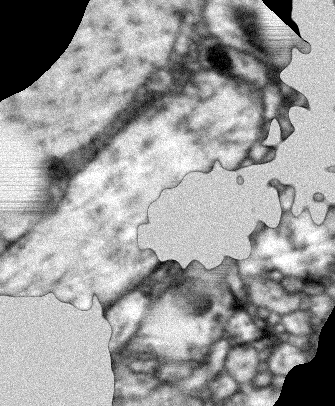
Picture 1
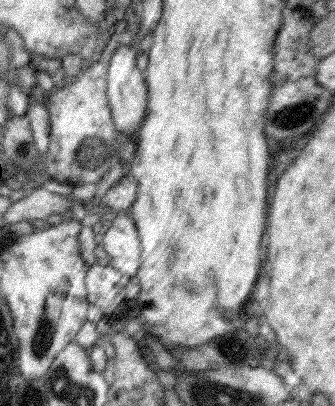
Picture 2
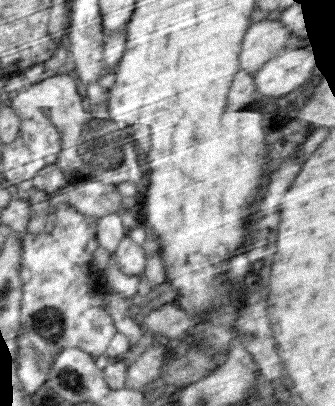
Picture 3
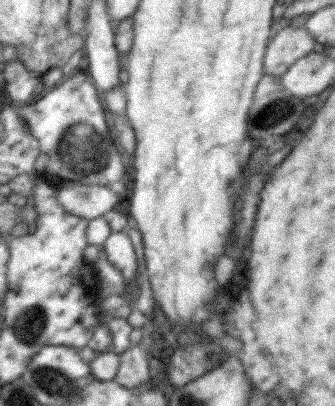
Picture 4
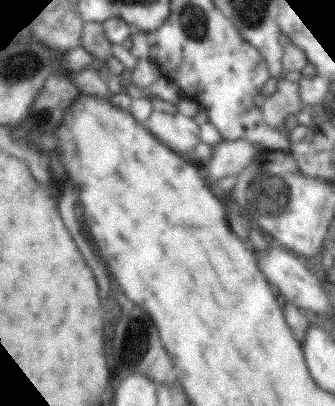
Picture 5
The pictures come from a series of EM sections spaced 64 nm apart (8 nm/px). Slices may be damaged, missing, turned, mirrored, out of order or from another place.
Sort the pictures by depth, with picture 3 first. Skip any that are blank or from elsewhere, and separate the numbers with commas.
3, 4, 5, 1, 2

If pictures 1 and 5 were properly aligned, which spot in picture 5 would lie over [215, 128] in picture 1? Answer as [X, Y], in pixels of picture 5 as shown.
[108, 148]

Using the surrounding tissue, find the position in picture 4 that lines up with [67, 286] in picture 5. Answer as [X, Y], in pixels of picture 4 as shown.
[295, 195]

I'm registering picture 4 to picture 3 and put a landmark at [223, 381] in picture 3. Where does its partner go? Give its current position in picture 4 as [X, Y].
[207, 389]

